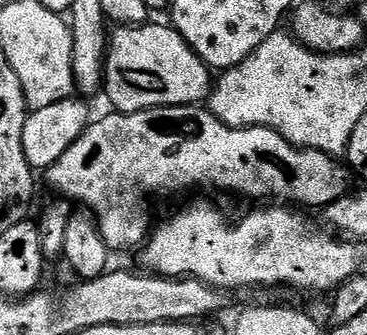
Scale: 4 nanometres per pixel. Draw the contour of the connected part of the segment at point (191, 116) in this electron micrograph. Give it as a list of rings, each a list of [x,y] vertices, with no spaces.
[[[202,106],[153,108],[113,115],[106,116],[103,120],[95,119],[82,133],[82,137],[51,168],[45,169],[44,176],[58,191],[55,193],[59,197],[92,213],[98,233],[114,254],[125,248],[141,249],[145,245],[152,228],[150,204],[146,201],[146,196],[162,196],[165,192],[190,192],[193,188],[219,188],[222,192],[235,192],[238,196],[258,200],[254,202],[277,202],[282,206],[322,210],[351,191],[351,173],[341,159],[329,156],[327,152],[297,148],[271,128],[229,128]]]

